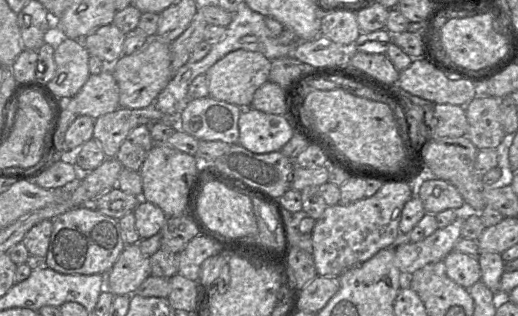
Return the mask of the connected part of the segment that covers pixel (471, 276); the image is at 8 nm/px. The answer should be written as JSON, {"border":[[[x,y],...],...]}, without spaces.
{"border":[[[452,250],[443,262],[447,276],[466,289],[481,280],[481,267],[477,256]]]}

